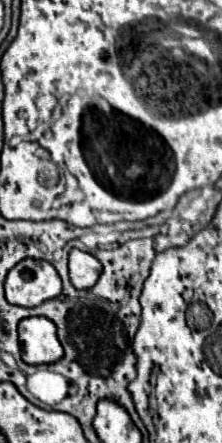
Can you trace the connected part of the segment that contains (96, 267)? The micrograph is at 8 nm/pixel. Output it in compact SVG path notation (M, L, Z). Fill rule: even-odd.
M70 251L70 281L76 289L90 289L102 273L102 263L84 251Z

